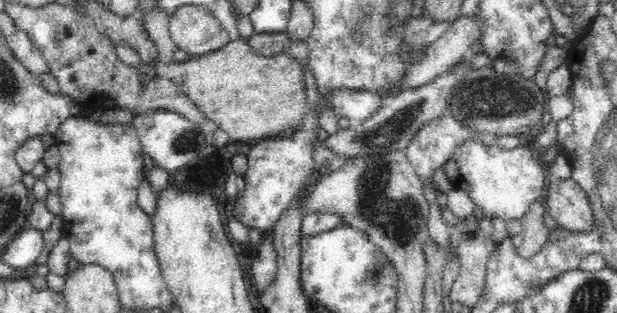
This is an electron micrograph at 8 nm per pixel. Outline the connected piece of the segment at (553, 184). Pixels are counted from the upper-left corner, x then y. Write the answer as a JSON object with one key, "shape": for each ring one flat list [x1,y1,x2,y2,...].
{"shape":[[550,178,542,201,549,215,559,223,560,231,583,233,597,227,588,195,572,178]]}

